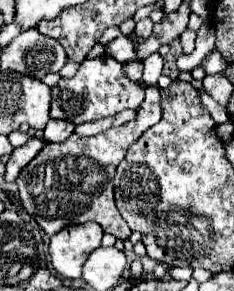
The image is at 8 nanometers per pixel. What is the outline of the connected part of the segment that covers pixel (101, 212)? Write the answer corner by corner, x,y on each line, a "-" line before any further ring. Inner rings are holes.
147,87
145,101
137,109
137,117
121,127
111,127
109,131
93,137
71,135
63,143
47,143
41,153
19,173
17,187
21,205
27,213
39,223
47,235
59,233
67,225
81,225
95,221
105,233
111,233
115,239
129,239
131,229
119,215
113,199
113,175
117,165
123,161
129,145
137,141
149,127
159,123
161,89

